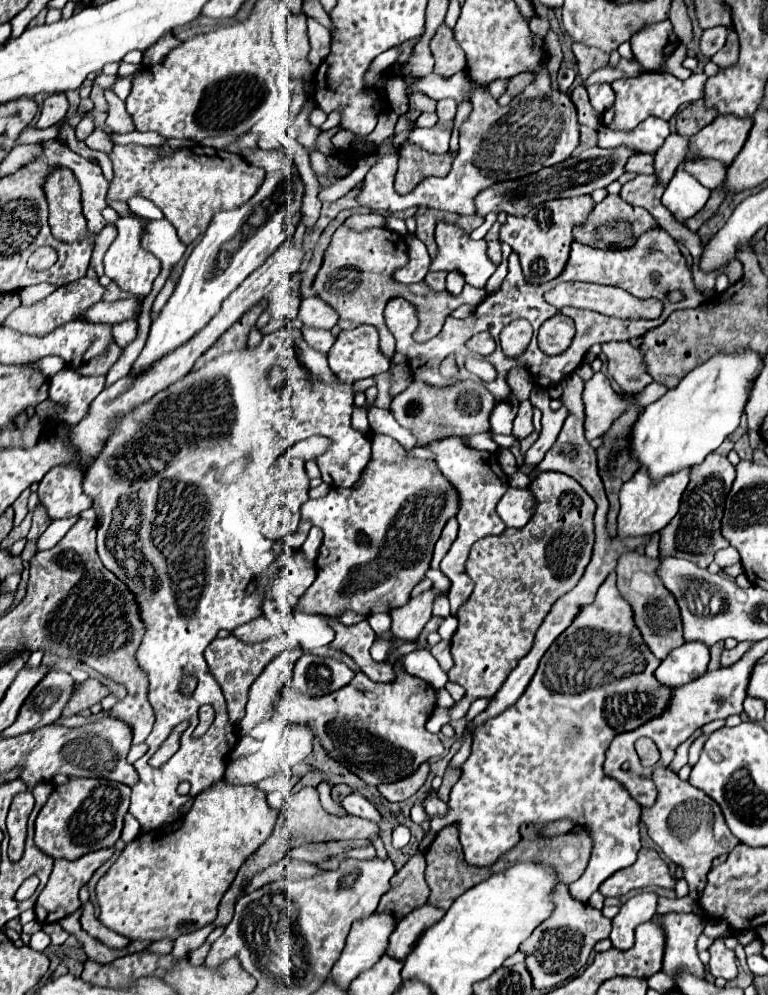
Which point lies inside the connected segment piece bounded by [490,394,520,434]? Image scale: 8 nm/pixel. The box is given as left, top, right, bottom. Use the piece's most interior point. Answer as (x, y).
(501, 419)

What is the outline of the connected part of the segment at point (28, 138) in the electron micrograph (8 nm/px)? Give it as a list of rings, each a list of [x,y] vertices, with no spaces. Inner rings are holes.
[[[62,124],[52,126],[52,128],[48,128],[48,130],[38,130],[38,128],[30,126],[30,128],[26,128],[26,132],[22,132],[22,136],[18,138],[18,144],[28,144],[28,142],[46,142],[46,140],[58,138],[60,128],[62,128]]]

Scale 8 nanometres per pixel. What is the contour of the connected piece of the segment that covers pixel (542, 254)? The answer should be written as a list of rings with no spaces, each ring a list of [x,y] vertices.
[[[576,196],[542,202],[538,204],[538,208],[532,208],[526,216],[520,218],[508,216],[508,222],[500,230],[500,240],[510,244],[512,250],[518,252],[526,280],[534,284],[544,284],[562,272],[570,254],[572,226],[582,224],[582,220],[586,220],[592,208],[594,202],[590,200],[590,196]]]

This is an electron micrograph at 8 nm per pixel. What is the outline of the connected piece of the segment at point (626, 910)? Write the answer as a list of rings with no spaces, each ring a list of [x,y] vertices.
[[[654,892],[632,896],[622,904],[620,912],[612,918],[610,942],[618,950],[630,950],[634,946],[634,928],[646,920],[650,920],[656,912],[658,896]]]

